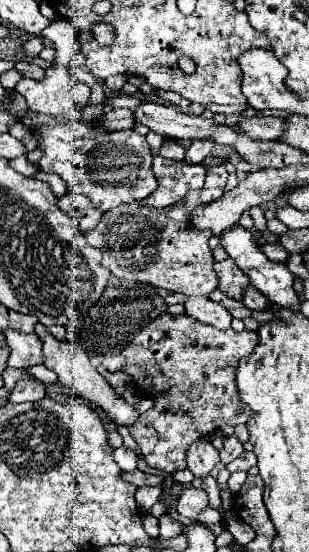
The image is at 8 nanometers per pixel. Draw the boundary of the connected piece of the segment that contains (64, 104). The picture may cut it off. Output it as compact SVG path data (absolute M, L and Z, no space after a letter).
M58 19L54 23L50 23L44 31L42 37L48 41L54 41L54 63L46 69L44 79L36 81L36 79L22 79L16 85L16 91L26 99L28 111L36 111L36 113L44 113L52 118L52 122L46 127L40 127L42 139L40 139L40 149L44 151L44 157L38 161L38 167L44 173L56 173L64 179L68 193L82 193L86 195L92 205L100 211L108 211L112 207L118 207L120 203L130 203L130 201L142 201L146 199L152 191L156 191L158 183L156 177L152 173L152 155L150 155L150 147L146 143L146 139L142 135L138 135L132 129L126 131L112 131L112 133L104 133L104 129L98 128L93 122L82 122L82 110L84 105L88 105L90 101L90 87L86 83L80 83L72 77L72 65L70 59L74 57L74 53L80 51L80 43L78 43L78 29L76 25L72 25L70 19Z

